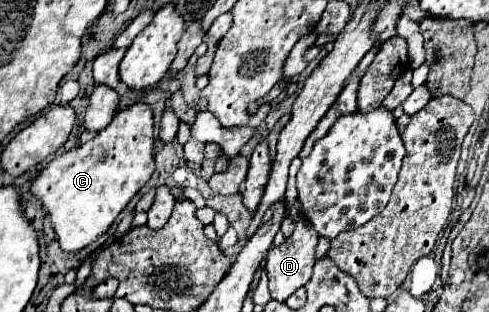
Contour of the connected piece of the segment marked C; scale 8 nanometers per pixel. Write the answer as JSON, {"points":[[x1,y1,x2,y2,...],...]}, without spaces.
{"points":[[134,104,118,112,90,142,54,158,36,176,30,192,50,216,62,252,76,254,106,234,116,216,150,180,156,170,152,130,152,108,148,104]]}

